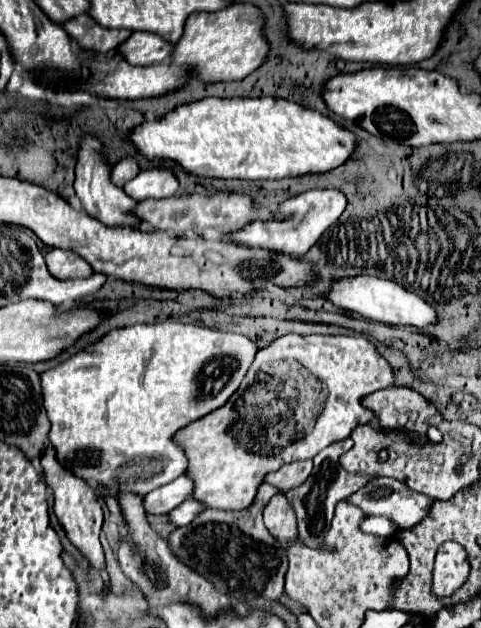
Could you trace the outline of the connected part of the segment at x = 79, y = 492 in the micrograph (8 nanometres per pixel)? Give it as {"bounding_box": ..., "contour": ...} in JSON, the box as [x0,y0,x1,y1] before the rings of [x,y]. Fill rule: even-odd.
{"bounding_box":[40,445,104,569],"contour":[[[46,445],[46,449],[42,451],[40,457],[44,475],[46,475],[46,483],[52,487],[54,491],[54,513],[58,517],[58,521],[62,523],[64,531],[68,533],[68,539],[88,557],[88,561],[96,567],[96,569],[104,569],[104,553],[98,541],[100,529],[102,529],[102,505],[98,501],[96,489],[92,489],[88,483],[84,483],[80,477],[76,477],[72,471],[68,471],[62,463],[58,463],[56,459],[56,449],[52,445]]]}

